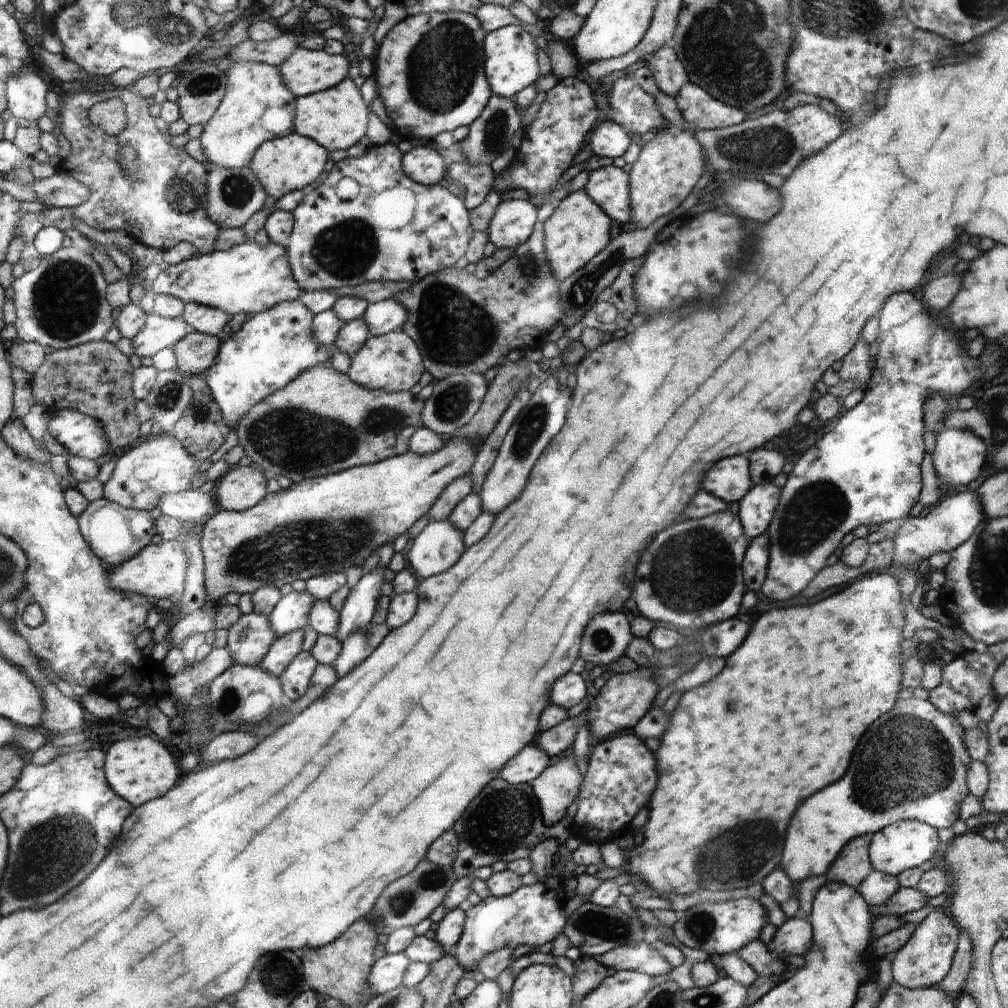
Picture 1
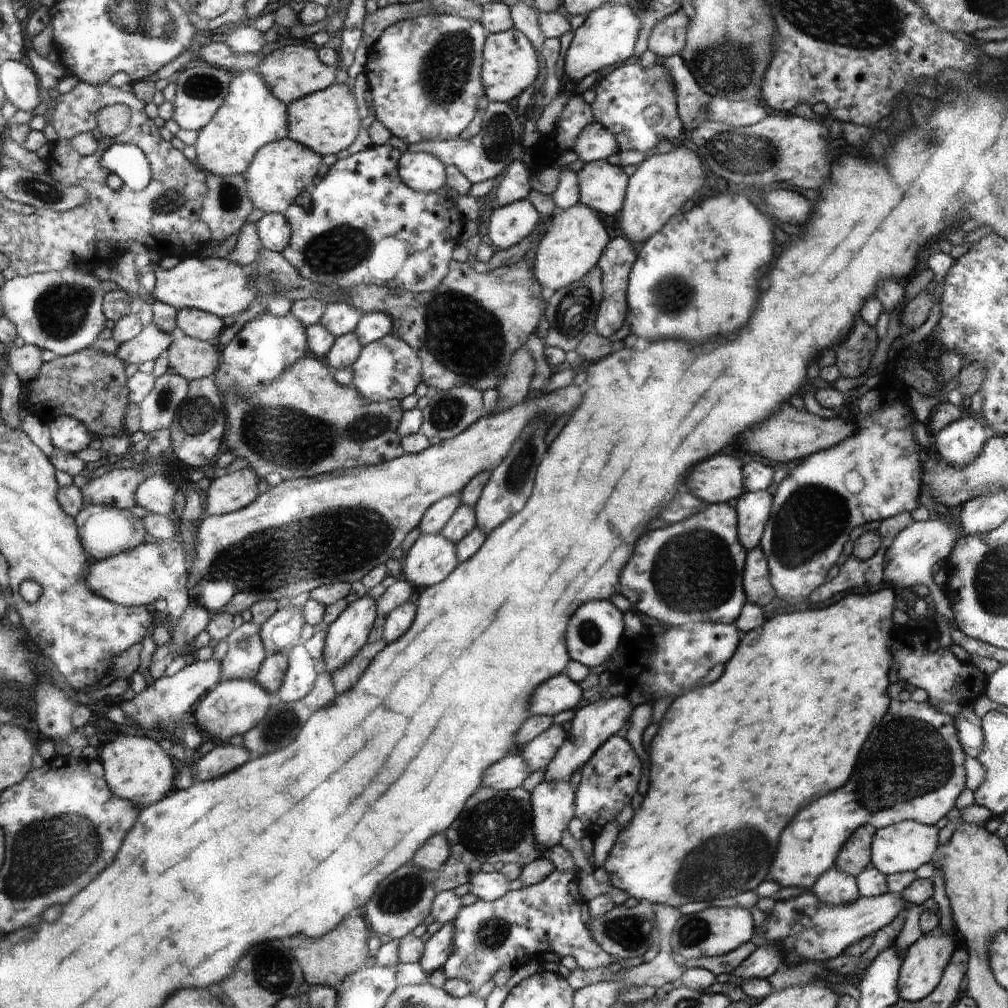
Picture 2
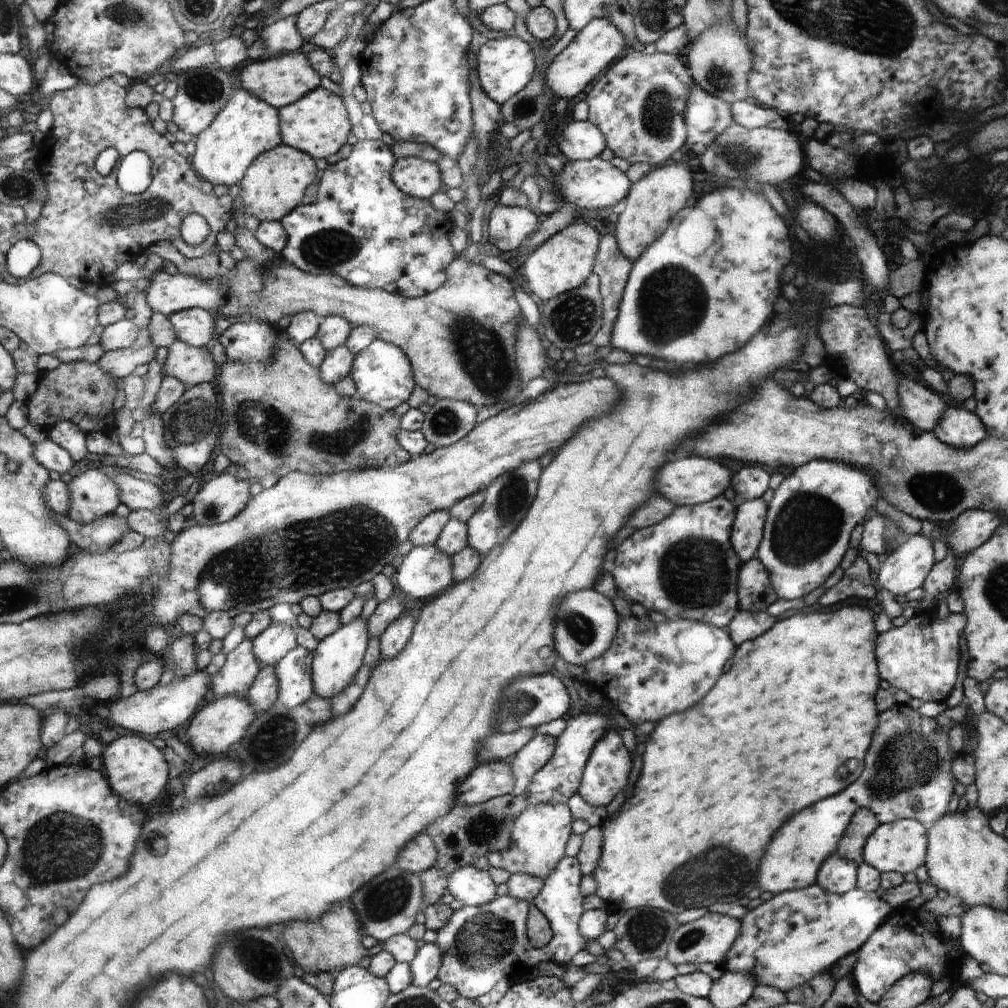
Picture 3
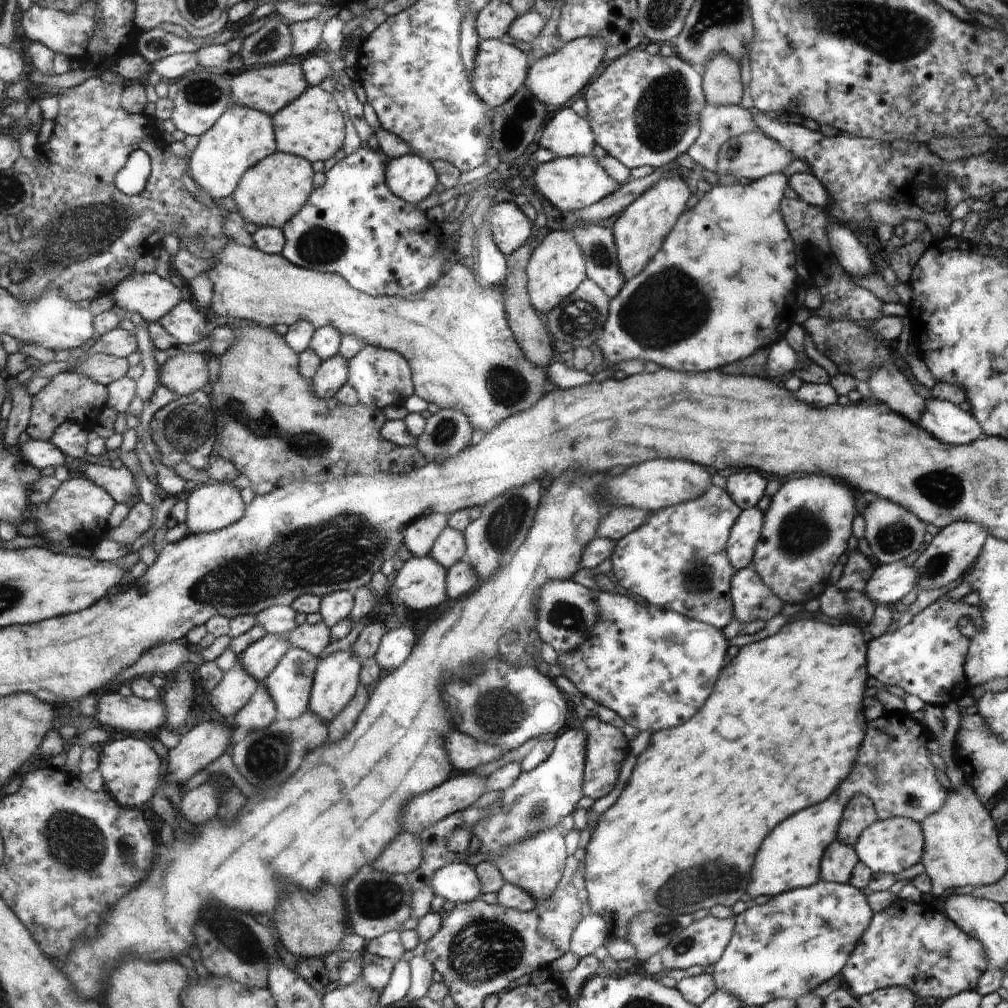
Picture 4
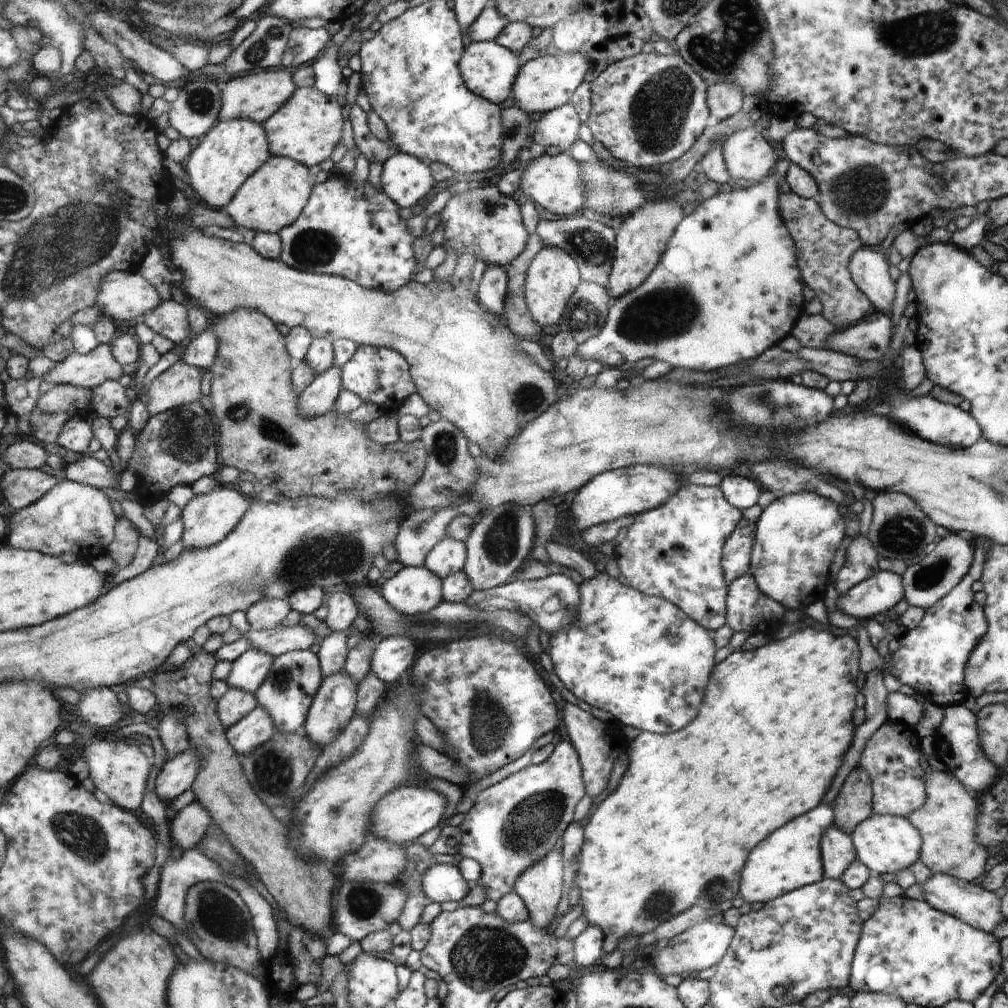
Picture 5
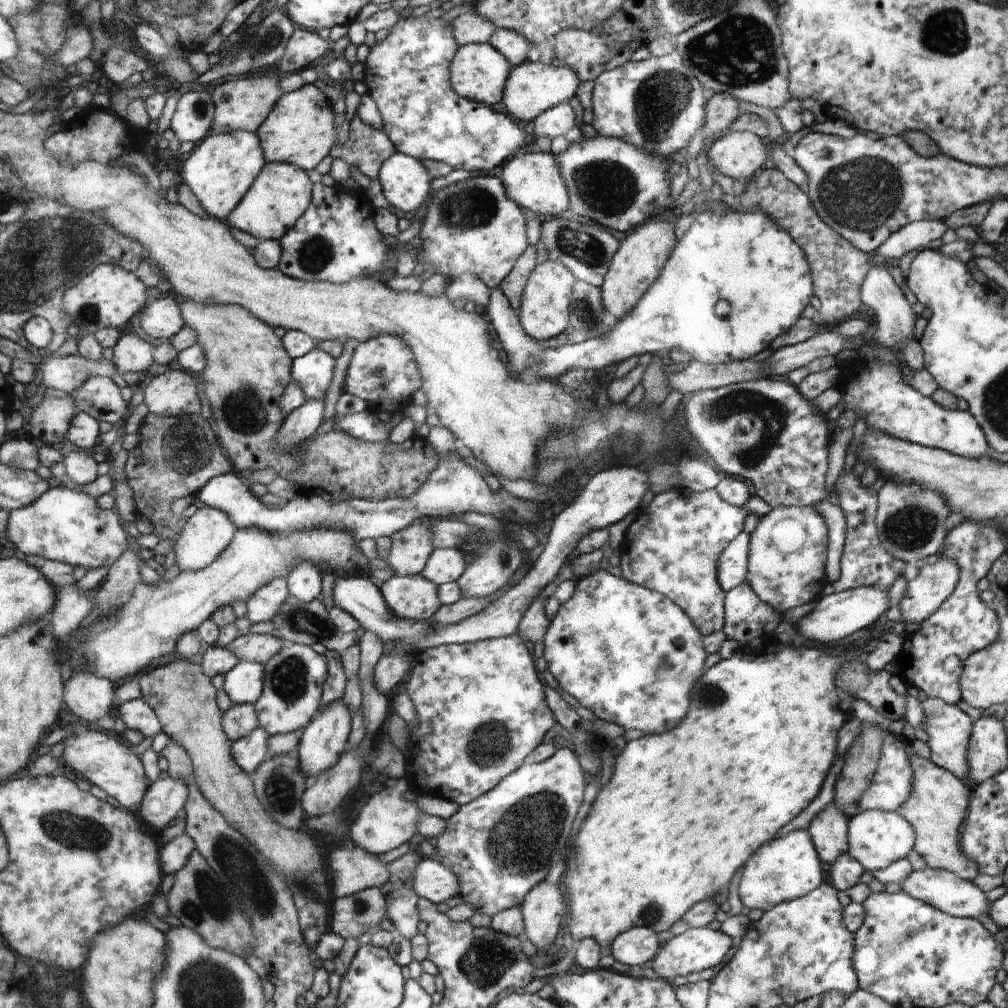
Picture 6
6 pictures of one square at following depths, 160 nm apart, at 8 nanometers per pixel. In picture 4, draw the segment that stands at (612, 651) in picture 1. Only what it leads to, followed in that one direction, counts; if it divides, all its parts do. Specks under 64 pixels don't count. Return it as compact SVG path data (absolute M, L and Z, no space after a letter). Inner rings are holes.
M550 580L548 584L542 584L534 600L537 610L537 635L557 653L577 649L592 636L596 620L599 619L599 608L591 589L572 580Z

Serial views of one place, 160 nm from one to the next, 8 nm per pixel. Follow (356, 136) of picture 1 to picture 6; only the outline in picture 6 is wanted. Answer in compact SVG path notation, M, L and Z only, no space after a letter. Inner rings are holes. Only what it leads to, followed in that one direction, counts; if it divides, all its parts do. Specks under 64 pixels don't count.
M305 84L298 90L283 94L282 104L274 108L274 116L262 123L256 136L261 142L261 148L266 163L289 162L298 168L312 170L316 168L334 146L334 112L332 102L315 85Z

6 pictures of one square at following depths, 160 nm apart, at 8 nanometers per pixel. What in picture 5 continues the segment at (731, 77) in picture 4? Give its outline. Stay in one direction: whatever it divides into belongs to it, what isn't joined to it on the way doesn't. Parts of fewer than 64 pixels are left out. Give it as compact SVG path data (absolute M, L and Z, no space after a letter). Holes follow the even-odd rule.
M716 83L709 86L709 107L710 112L714 113L714 122L729 119L730 116L736 115L744 106L744 90L737 84L732 83Z

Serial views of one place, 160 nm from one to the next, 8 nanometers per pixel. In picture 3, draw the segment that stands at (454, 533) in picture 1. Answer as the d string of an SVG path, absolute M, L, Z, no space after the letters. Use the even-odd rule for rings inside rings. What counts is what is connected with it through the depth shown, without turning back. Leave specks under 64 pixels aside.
M434 545L412 547L403 555L394 582L409 599L426 603L455 582L451 558Z

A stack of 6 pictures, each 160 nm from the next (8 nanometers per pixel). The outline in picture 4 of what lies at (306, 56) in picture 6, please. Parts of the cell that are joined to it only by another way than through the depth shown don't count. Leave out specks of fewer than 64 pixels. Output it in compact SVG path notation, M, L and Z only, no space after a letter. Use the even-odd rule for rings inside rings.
M324 7L322 13L316 18L289 24L292 39L292 59L298 61L300 57L319 51L322 48L323 26L328 17L338 15L339 11L340 9L336 7Z

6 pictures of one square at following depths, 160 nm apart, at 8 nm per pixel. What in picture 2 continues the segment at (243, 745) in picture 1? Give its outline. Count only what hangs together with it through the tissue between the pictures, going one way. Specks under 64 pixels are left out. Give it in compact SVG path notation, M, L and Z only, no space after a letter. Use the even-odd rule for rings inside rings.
M222 744L211 750L206 756L198 760L193 767L193 779L197 782L208 782L218 776L224 776L238 766L246 764L250 760L250 754L246 748Z

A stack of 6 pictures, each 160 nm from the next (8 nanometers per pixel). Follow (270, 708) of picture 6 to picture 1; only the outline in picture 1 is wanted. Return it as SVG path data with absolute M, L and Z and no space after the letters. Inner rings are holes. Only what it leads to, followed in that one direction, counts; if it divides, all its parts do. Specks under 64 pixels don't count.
M302 650L289 664L280 676L282 688L286 692L286 701L295 702L309 690L318 663L310 651Z

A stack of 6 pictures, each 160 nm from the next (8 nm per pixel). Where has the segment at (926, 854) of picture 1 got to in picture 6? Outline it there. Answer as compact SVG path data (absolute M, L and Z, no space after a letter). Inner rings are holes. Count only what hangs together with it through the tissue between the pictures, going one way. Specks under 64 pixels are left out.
M862 809L850 819L847 853L856 859L866 871L884 870L888 868L888 864L900 858L906 858L913 849L915 840L913 825L900 812Z

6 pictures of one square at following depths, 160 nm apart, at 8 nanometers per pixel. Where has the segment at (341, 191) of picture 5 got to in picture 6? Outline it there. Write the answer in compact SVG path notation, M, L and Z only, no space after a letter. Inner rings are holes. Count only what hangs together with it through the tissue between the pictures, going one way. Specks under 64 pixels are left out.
M353 182L331 187L314 183L313 202L296 226L279 240L282 252L277 269L286 276L306 282L347 283L366 274L366 277L387 283L396 276L396 272L388 275L383 270L384 261L393 248L384 244L372 216L368 216L370 209L373 208L365 191Z

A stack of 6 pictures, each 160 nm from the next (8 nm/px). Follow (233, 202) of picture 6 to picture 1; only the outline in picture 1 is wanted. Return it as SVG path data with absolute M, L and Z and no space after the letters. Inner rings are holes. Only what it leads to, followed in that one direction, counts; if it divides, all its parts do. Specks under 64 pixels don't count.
M234 62L224 64L227 74L226 90L216 112L199 137L207 162L221 167L248 167L262 143L285 137L296 130L296 94L286 86L278 66Z

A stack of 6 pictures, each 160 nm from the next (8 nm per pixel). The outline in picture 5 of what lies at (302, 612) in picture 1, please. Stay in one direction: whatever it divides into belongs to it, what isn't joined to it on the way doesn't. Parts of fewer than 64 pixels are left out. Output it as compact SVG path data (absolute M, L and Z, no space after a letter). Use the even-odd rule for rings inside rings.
M250 647L242 656L232 661L227 685L249 693L260 690L269 676L275 658L260 649Z

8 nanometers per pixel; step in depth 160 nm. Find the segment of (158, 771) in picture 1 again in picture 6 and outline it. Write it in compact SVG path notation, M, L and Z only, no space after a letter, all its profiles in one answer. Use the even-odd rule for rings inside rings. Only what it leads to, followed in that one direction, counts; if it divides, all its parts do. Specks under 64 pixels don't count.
M80 721L72 724L71 732L72 734L64 741L63 760L65 764L79 774L83 774L92 785L95 784L112 798L116 798L120 806L127 808L128 811L134 812L141 808L140 802L144 802L144 794L148 788L147 776L144 774L145 766L142 766L143 762L138 760L138 756L128 746L118 742L116 738L112 738L104 732L88 729L86 722Z

